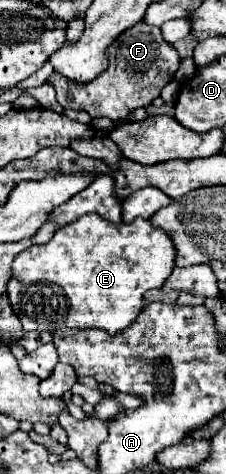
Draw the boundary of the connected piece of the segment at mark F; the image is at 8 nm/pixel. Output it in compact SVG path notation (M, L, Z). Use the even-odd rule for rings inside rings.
M138 22L130 30L126 30L118 40L108 48L108 70L102 72L96 80L78 84L72 82L58 72L54 72L48 82L56 88L58 102L64 108L84 110L92 118L110 118L110 120L122 120L136 108L146 108L152 104L154 98L160 96L162 88L174 78L180 58L174 46L166 44L162 40L162 32L154 26L148 26L144 22Z

